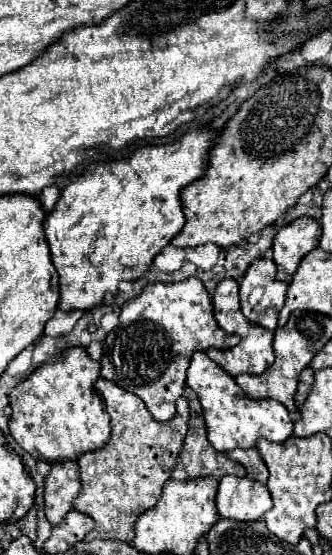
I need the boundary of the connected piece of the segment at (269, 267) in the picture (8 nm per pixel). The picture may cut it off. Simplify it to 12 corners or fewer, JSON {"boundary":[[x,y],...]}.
{"boundary":[[270,257],[252,261],[240,279],[240,307],[274,331],[286,301]]}

